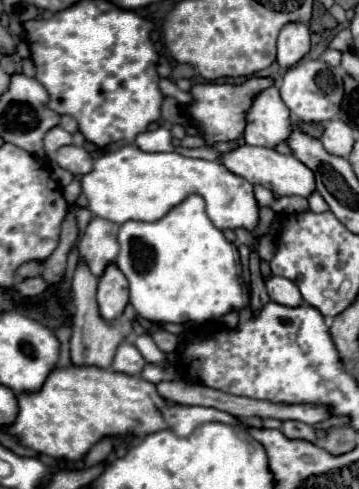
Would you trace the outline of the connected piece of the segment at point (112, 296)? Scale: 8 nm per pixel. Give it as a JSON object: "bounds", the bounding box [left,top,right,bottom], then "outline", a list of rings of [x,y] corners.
{"bounds":[97,264,129,320],"outline":[[[111,264],[99,278],[99,288],[97,288],[99,314],[105,320],[115,320],[123,314],[127,302],[129,302],[127,278],[123,276],[123,272],[119,272],[115,264]]]}

